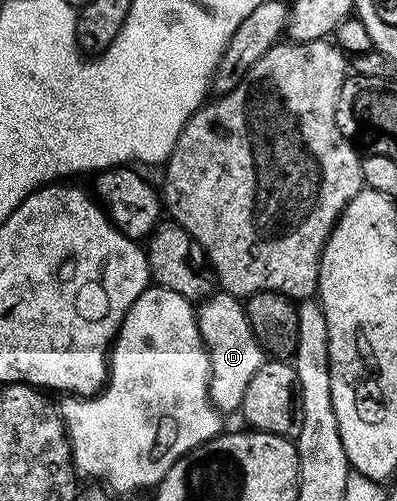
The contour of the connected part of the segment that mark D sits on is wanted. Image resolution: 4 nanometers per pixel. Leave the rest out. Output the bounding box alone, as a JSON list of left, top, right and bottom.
[195,291,267,415]

